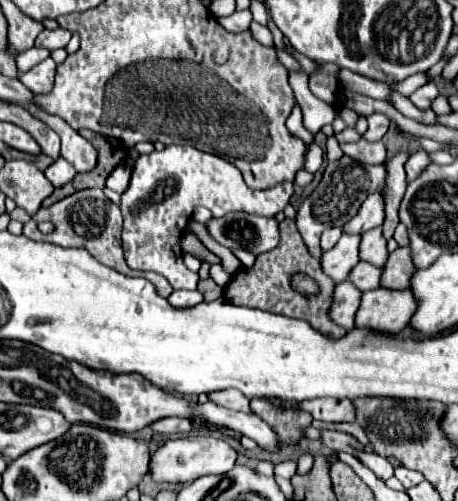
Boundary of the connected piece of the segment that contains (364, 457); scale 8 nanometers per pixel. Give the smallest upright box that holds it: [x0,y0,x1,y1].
[357,451,393,481]

